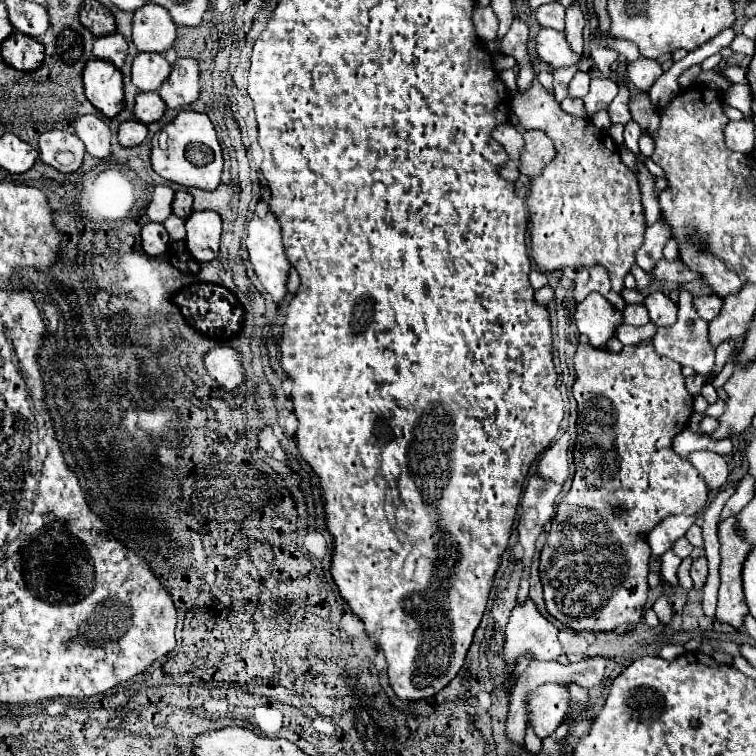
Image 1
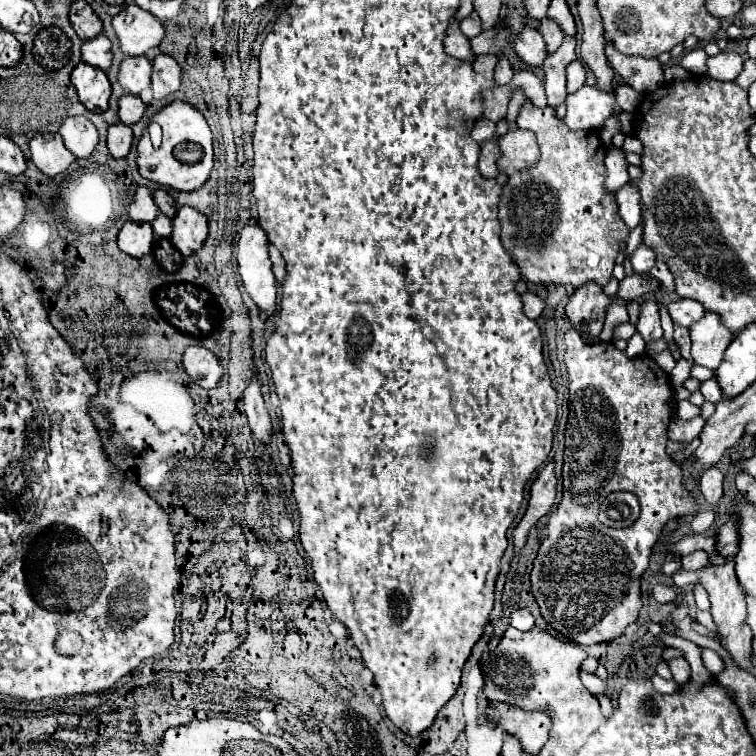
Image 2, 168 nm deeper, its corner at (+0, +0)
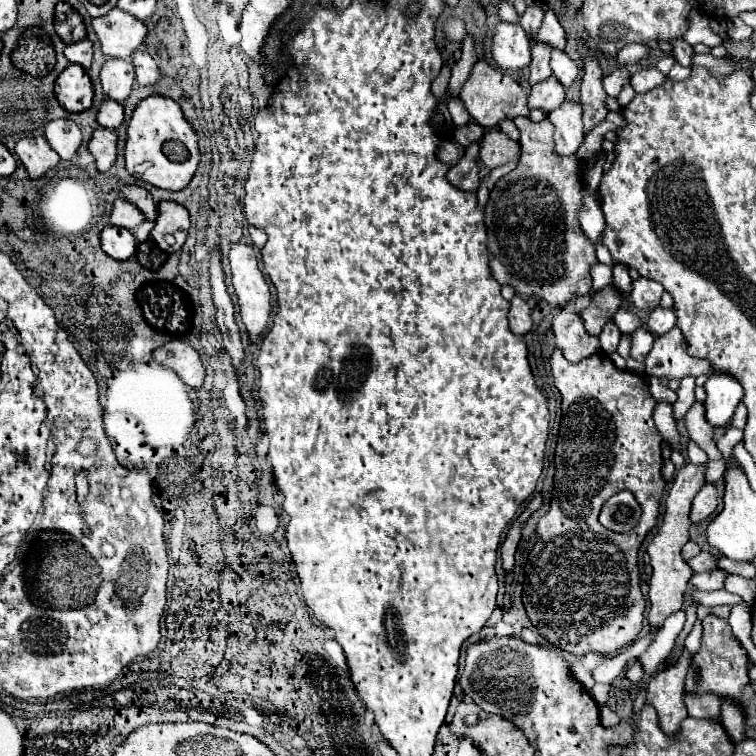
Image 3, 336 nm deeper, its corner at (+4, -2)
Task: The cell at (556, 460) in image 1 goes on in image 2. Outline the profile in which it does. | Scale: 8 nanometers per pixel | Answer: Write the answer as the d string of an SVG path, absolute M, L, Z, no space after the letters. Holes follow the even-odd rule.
M548 463L536 477L536 481L532 483L532 491L530 491L530 501L528 501L528 509L522 517L522 521L516 525L514 533L512 533L512 541L514 541L514 549L522 549L528 537L528 531L532 529L532 525L544 517L552 505L554 505L554 497L556 497L556 477L554 477L554 463Z

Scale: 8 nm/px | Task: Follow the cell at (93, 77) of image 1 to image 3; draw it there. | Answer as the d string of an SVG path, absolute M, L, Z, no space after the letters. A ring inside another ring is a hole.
M68 65L60 77L56 79L56 99L70 113L80 113L92 107L94 85L86 73L86 69L78 65Z

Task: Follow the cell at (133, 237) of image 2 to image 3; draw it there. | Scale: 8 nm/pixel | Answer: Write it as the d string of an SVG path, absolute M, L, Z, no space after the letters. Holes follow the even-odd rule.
M114 225L102 229L100 243L102 243L102 249L118 261L126 261L134 257L138 247L138 241L130 231L126 231L124 227L114 227Z

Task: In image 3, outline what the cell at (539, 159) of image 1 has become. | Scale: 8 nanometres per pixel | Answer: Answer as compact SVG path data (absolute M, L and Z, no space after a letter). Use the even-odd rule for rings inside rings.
M490 129L486 131L482 139L482 149L480 149L480 161L488 169L496 169L500 165L506 165L510 161L518 161L522 155L520 143L504 135L500 129Z

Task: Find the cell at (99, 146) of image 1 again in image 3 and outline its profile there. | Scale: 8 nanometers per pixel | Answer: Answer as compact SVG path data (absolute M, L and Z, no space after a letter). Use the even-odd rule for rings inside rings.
M54 119L50 125L46 125L44 137L62 159L72 159L82 143L82 131L72 119Z

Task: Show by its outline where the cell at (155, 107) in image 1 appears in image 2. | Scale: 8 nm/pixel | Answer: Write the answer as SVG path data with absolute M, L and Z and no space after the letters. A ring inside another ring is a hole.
M122 95L118 99L118 119L124 125L134 125L136 121L140 121L144 111L146 103L142 103L142 99L136 95Z

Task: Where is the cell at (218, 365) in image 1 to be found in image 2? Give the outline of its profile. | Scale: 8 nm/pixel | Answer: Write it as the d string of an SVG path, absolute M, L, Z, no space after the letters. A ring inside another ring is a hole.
M200 345L188 347L184 351L182 365L184 365L184 371L190 375L190 379L194 383L202 385L204 389L216 387L224 375L224 369L222 369L220 361L216 359L216 355Z

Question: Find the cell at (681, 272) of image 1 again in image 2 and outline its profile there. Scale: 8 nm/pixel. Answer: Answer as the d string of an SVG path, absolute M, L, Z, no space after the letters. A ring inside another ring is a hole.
M634 273L634 275L628 275L628 277L624 277L620 281L616 297L624 299L624 301L634 301L634 299L646 295L646 293L656 291L656 289L660 289L660 283L652 275L648 275L648 273L644 273L644 275Z

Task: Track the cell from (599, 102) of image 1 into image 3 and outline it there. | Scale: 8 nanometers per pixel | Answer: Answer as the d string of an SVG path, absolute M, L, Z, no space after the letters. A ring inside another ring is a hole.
M564 101L560 107L550 111L548 119L556 127L556 133L554 133L556 153L572 155L584 143L582 115L584 115L582 103L572 103L572 101Z

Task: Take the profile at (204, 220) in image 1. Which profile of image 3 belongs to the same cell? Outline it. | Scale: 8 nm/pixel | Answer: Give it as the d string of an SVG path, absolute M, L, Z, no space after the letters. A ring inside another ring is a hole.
M160 201L158 211L160 213L158 213L158 219L154 221L152 239L166 253L176 253L186 243L188 229L190 229L190 213L182 205L178 205L174 201ZM168 235L174 239L172 245L166 241Z

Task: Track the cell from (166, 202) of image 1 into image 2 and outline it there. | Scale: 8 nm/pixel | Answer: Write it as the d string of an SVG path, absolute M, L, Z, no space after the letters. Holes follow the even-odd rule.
M138 187L134 197L132 197L132 203L128 207L128 217L136 223L152 223L156 217L158 217L158 207L156 203L152 201L152 193L146 189L146 187Z

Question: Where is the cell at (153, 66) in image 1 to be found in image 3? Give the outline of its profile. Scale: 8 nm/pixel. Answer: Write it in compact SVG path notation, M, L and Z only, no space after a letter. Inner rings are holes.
M108 59L100 71L100 81L104 87L104 93L122 103L134 85L134 65L124 59Z

